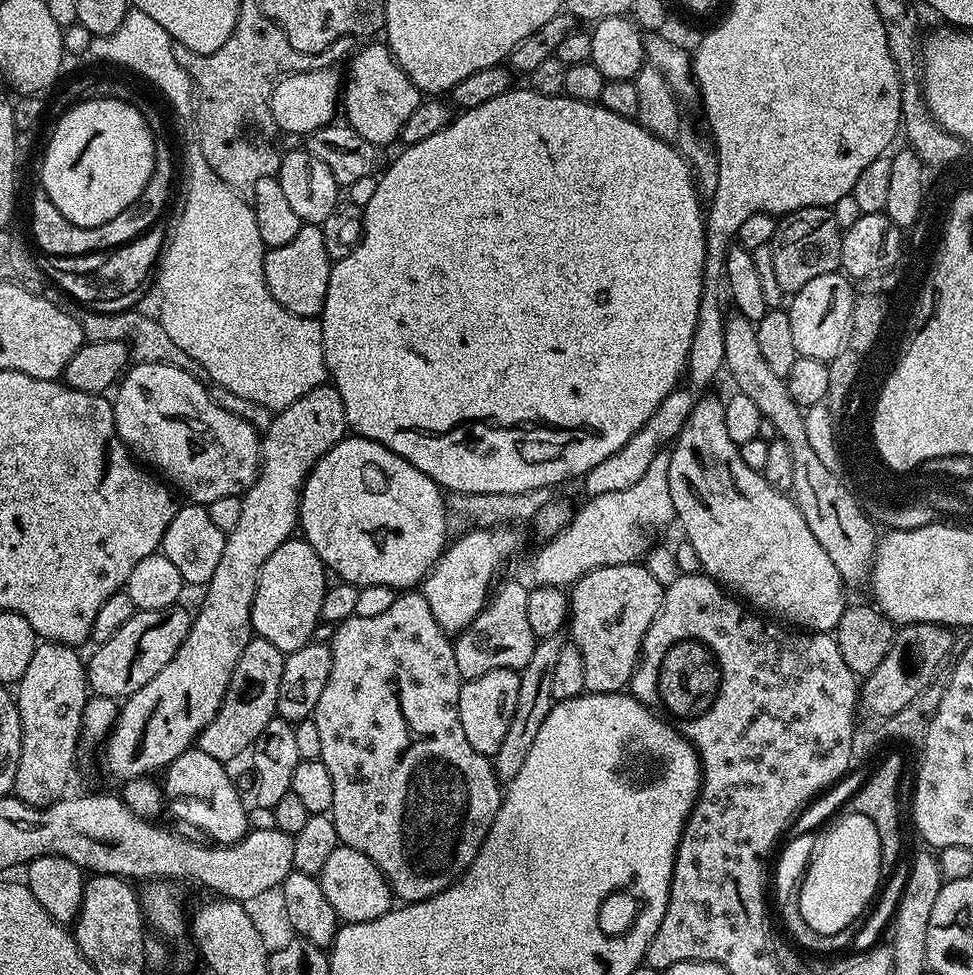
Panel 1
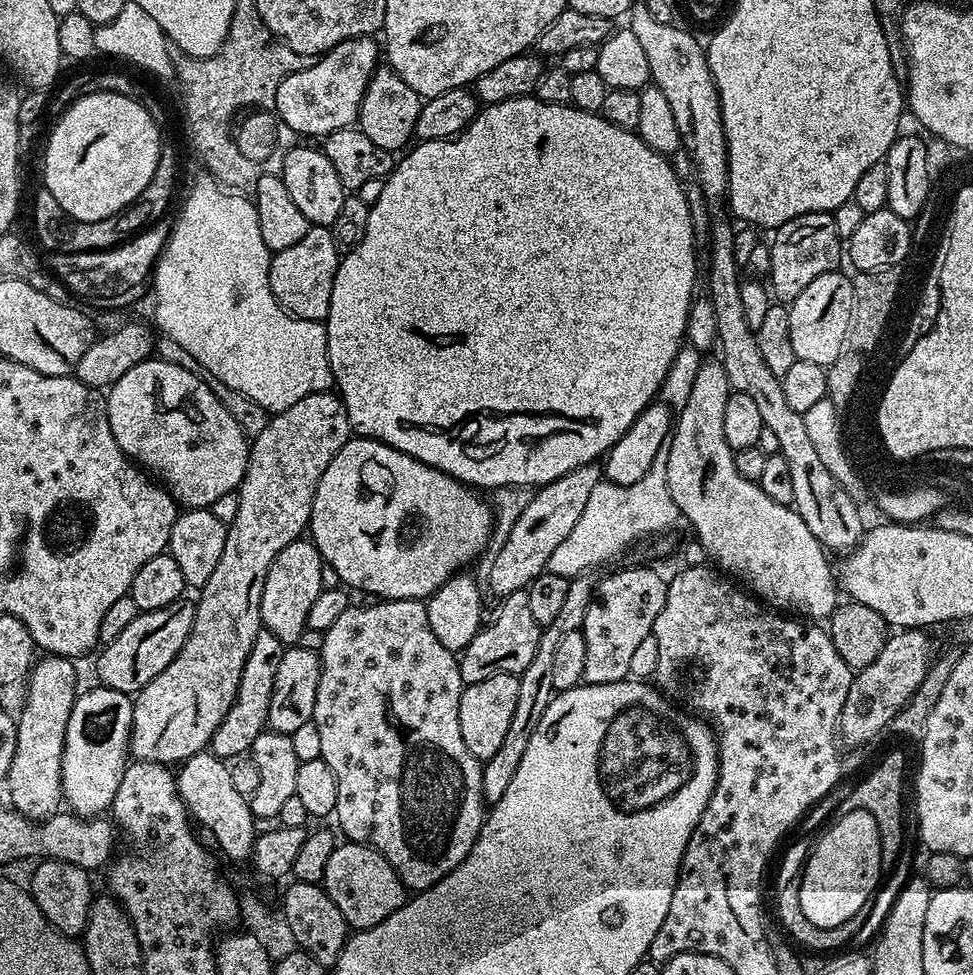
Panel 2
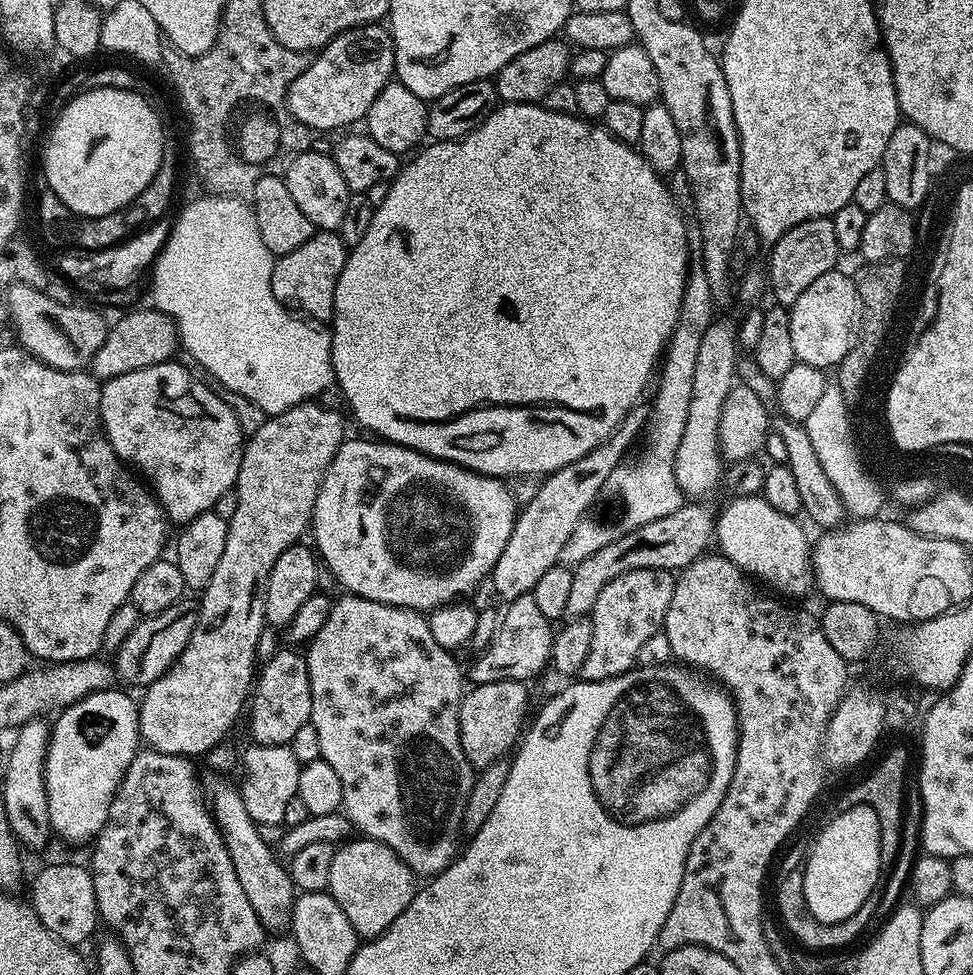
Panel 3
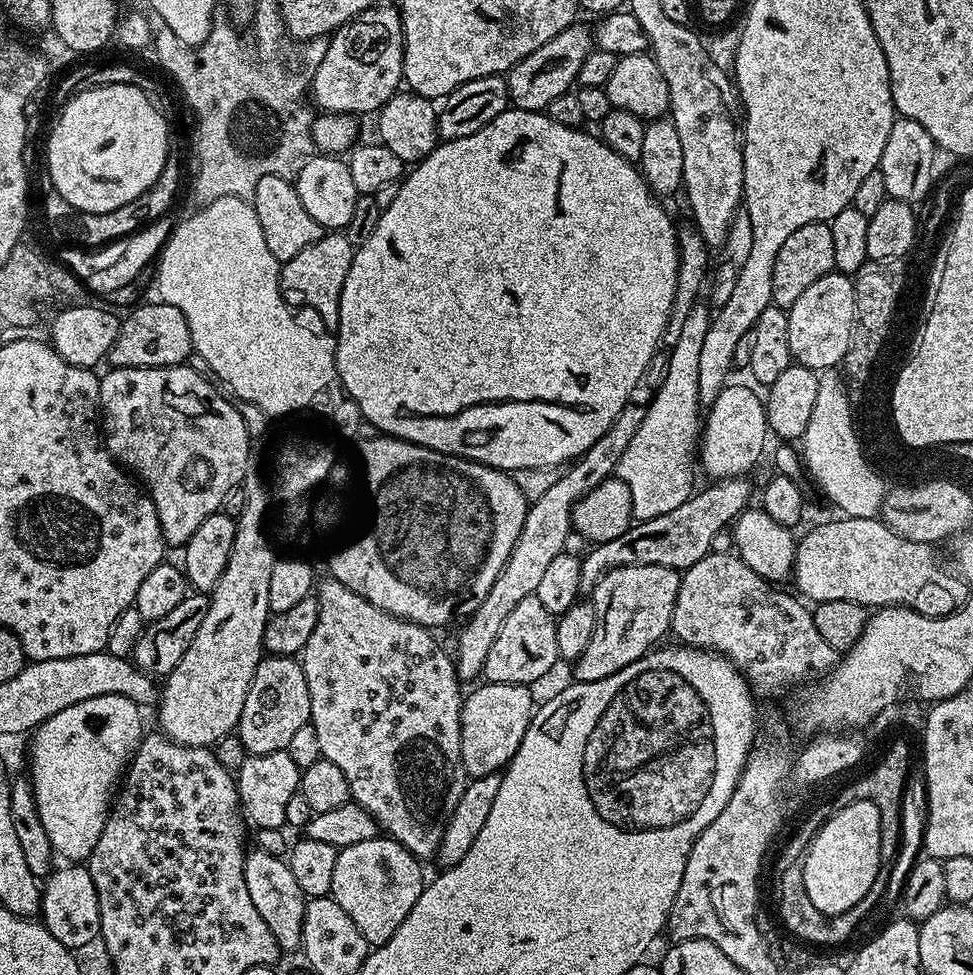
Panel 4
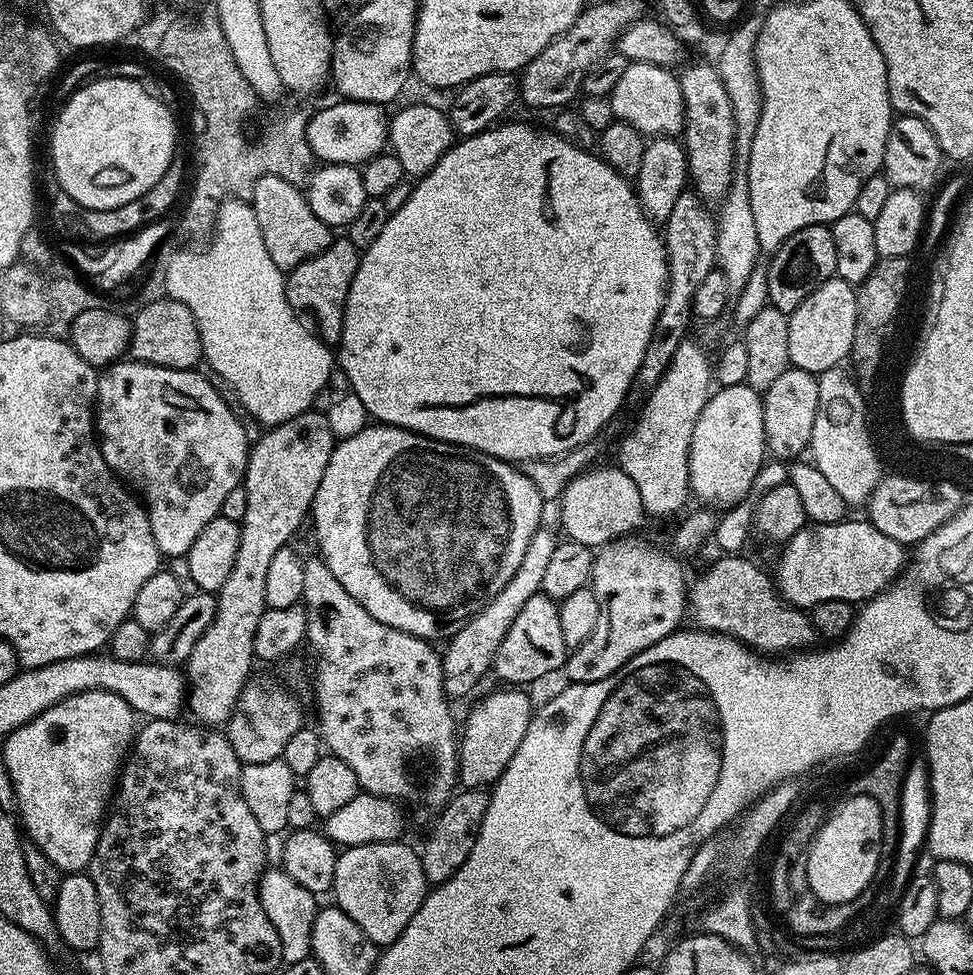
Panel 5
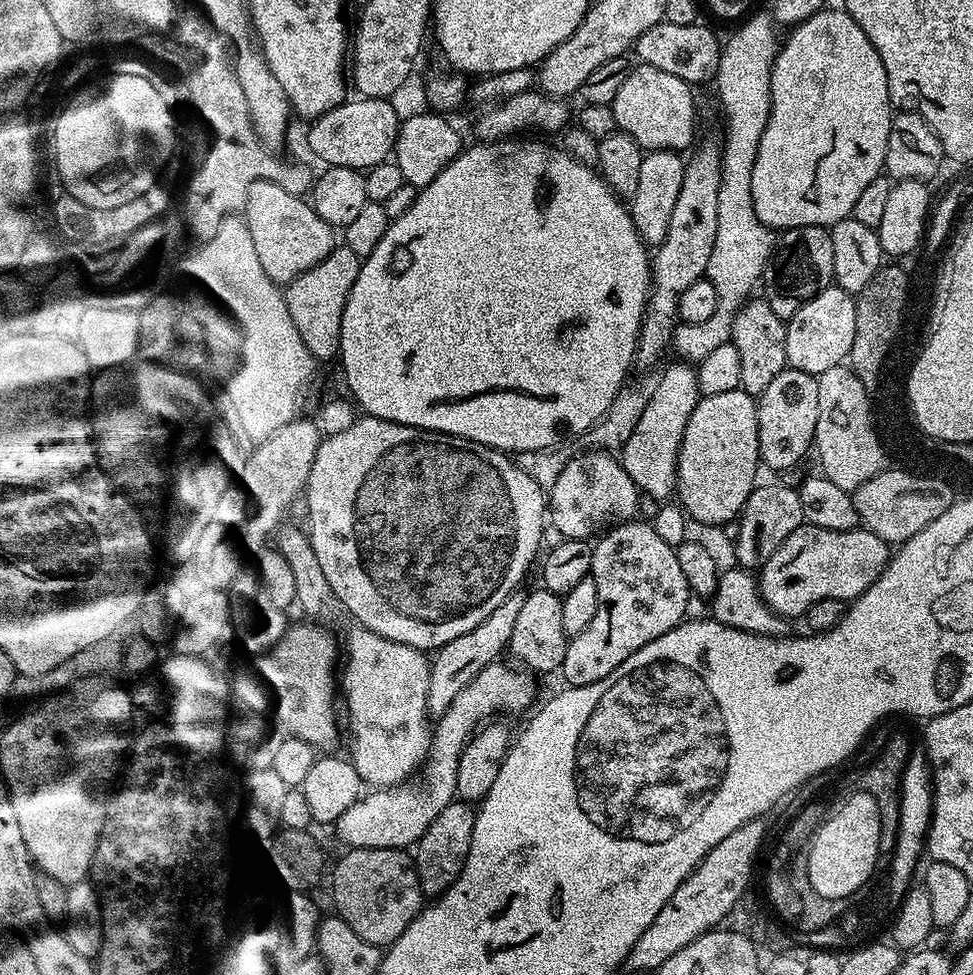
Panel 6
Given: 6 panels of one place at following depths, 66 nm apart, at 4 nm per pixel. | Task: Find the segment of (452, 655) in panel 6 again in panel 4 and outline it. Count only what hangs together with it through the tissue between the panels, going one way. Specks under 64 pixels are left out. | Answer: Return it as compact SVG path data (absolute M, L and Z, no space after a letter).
M631 400L623 407L611 423L611 428L590 448L584 452L574 463L569 465L566 474L561 473L556 484L550 487L538 500L529 505L526 522L523 523L522 533L515 542L514 550L502 570L502 574L490 588L489 594L479 604L478 610L472 612L463 623L464 628L458 638L458 650L454 652L456 674L461 681L477 678L483 673L486 657L490 654L490 647L498 636L506 616L514 607L518 606L522 599L535 595L539 580L547 569L547 564L557 554L564 551L565 540L572 533L573 507L586 493L598 486L602 481L609 479L616 470L622 454L630 444L632 437L636 435L644 418L646 418L647 405Z

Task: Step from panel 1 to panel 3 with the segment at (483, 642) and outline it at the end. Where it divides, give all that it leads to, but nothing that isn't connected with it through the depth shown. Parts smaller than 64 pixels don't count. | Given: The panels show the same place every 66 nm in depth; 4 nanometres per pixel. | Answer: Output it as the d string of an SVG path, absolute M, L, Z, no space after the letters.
M529 595L518 597L504 608L505 612L499 617L496 633L488 647L479 653L480 656L472 664L472 669L467 669L466 676L472 679L473 685L499 680L531 681L531 676L536 676L545 667L549 667L552 658L552 637L554 635L553 621L538 610L538 602Z

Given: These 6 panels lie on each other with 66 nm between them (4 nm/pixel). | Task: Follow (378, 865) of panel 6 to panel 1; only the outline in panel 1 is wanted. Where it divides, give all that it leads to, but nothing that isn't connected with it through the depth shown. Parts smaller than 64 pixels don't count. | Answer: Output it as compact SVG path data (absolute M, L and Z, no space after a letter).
M338 846L330 854L318 879L330 906L333 906L337 917L345 924L382 918L382 914L391 912L394 907L394 897L388 879L370 858L366 858L366 854L356 848Z

